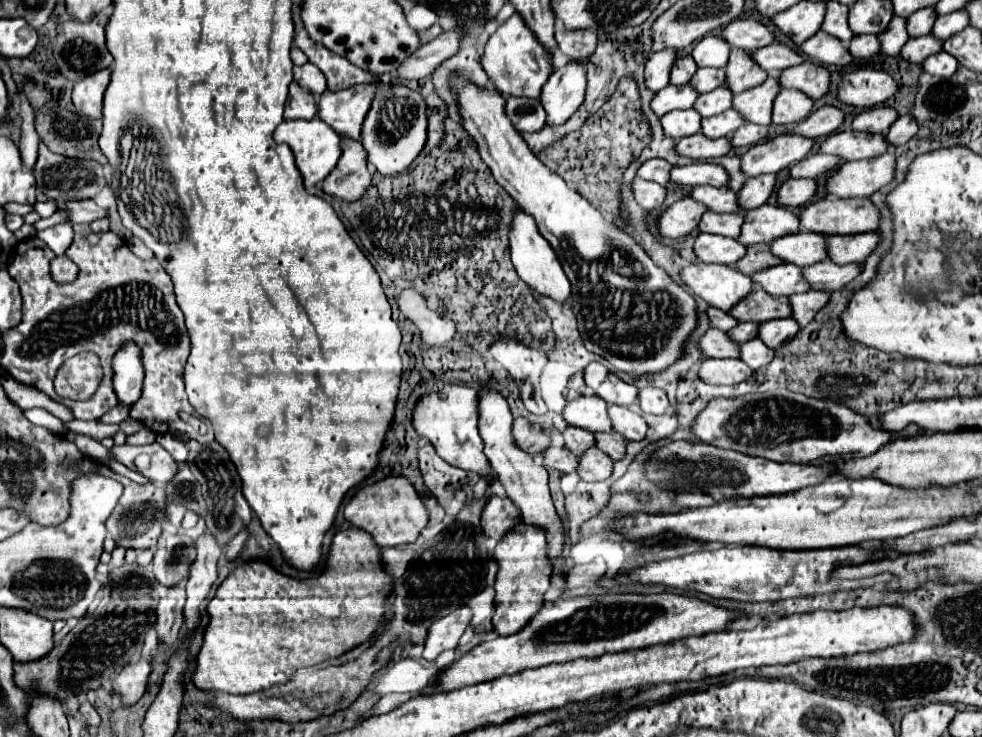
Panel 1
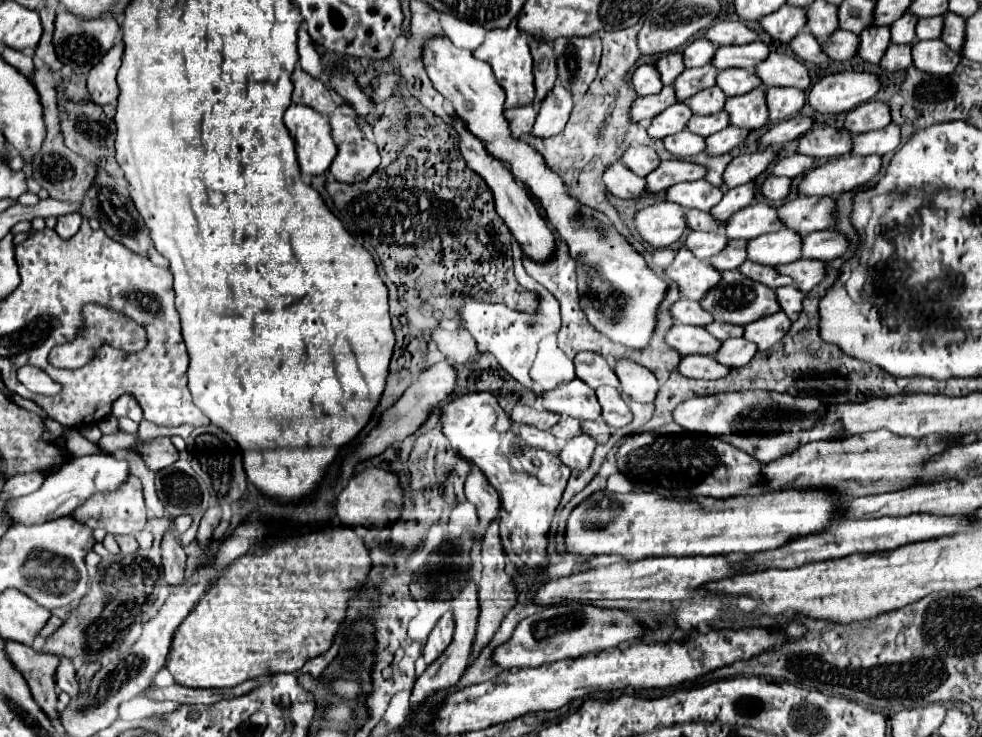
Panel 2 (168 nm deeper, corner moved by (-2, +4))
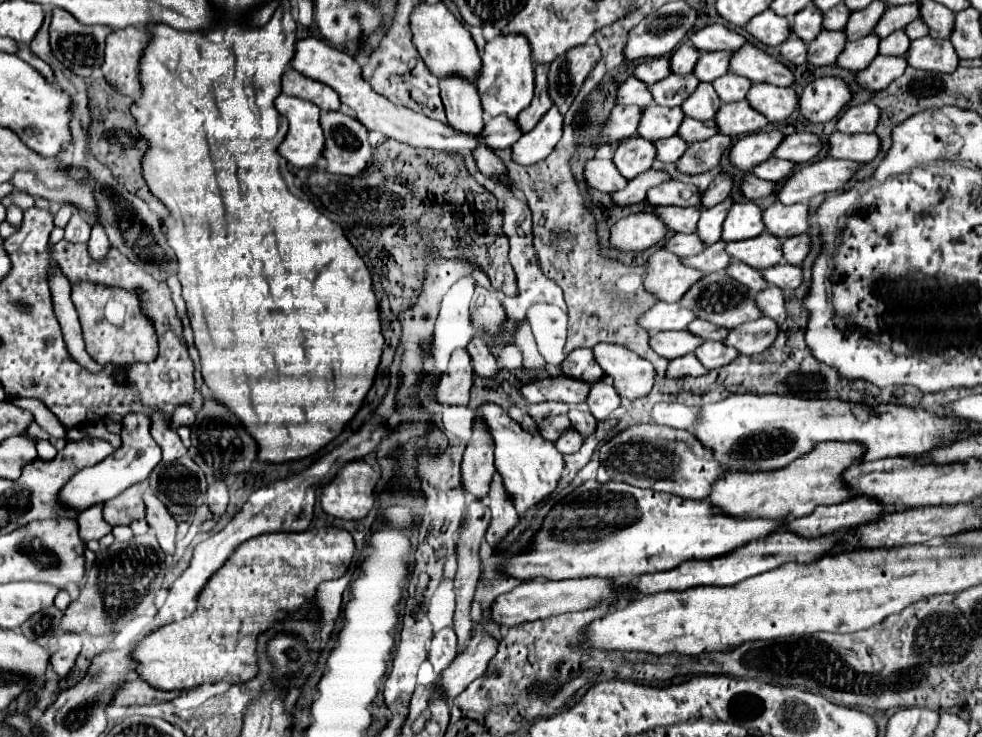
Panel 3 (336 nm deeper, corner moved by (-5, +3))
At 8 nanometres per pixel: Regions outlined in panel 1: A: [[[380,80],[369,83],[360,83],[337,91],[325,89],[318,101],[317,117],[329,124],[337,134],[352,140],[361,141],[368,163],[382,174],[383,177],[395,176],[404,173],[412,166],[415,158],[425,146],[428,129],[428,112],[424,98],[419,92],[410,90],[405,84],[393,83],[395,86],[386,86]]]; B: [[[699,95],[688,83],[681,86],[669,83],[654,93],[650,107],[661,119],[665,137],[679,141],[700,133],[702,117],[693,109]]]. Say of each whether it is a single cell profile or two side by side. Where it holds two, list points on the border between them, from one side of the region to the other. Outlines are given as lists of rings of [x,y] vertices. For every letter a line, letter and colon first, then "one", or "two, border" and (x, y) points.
A: two, border (383, 82), (373, 95), (368, 112), (361, 123), (360, 140)
B: two, border (692, 108), (673, 109), (659, 118)

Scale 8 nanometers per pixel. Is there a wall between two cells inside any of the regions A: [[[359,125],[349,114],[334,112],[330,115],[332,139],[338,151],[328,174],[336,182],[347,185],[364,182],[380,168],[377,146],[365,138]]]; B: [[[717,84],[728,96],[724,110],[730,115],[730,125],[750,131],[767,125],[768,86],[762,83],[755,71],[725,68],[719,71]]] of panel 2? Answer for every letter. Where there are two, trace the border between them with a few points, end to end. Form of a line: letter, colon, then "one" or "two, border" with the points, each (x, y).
A: one
B: two, border (762, 83), (746, 93), (728, 97)

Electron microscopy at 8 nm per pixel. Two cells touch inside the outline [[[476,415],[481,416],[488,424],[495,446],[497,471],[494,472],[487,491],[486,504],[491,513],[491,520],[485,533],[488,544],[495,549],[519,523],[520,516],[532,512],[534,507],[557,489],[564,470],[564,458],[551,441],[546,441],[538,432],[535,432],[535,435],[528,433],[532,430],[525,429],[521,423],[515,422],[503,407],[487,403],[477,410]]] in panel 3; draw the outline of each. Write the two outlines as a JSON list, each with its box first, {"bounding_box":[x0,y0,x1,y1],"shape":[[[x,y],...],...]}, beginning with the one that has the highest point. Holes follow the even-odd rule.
[{"bounding_box":[476,403,564,516],"shape":[[[487,403],[477,410],[476,415],[481,416],[488,424],[495,446],[495,467],[502,475],[503,483],[510,494],[516,512],[519,516],[532,512],[534,507],[557,489],[564,470],[563,454],[557,451],[551,441],[541,437],[540,433],[535,432],[535,435],[528,433],[532,430],[525,429],[521,423],[515,422],[503,407]]]},{"bounding_box":[485,470,520,549],"shape":[[[498,470],[494,472],[490,481],[486,504],[491,513],[491,520],[485,538],[488,544],[495,549],[499,542],[504,540],[505,536],[519,523],[520,517]]]}]

